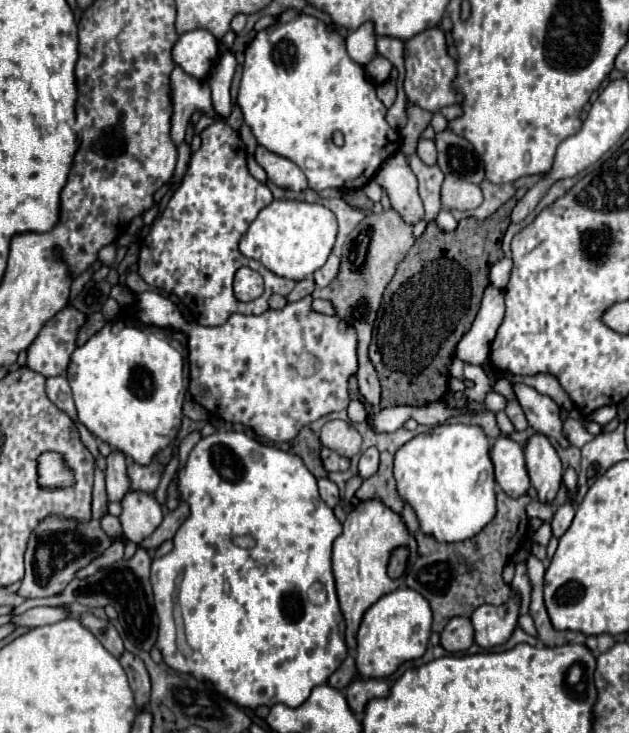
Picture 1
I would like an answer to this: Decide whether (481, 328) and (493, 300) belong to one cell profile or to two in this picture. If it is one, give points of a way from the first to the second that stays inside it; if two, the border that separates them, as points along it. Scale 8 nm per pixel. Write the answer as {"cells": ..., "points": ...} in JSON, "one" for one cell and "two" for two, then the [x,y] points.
{"cells":"one","points":[[489,314]]}

